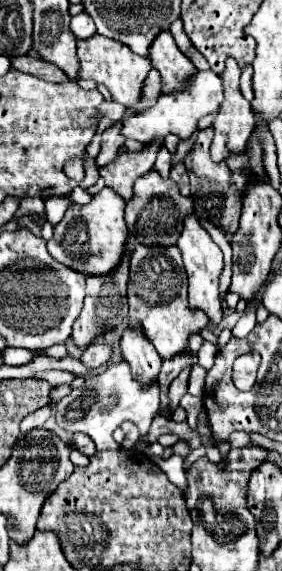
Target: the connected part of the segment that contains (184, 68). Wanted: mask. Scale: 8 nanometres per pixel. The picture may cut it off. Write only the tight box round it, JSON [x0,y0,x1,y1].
[150,32,198,94]

